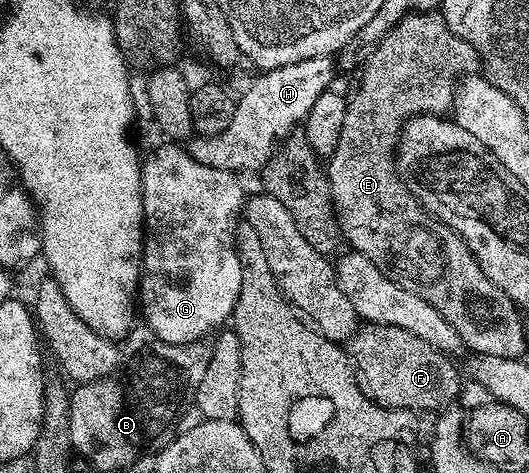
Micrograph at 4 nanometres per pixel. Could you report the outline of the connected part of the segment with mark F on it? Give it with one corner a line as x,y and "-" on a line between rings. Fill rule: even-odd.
363,323
348,341
348,355
370,399
387,410
407,408
434,414
457,401
458,372
453,359
400,326

